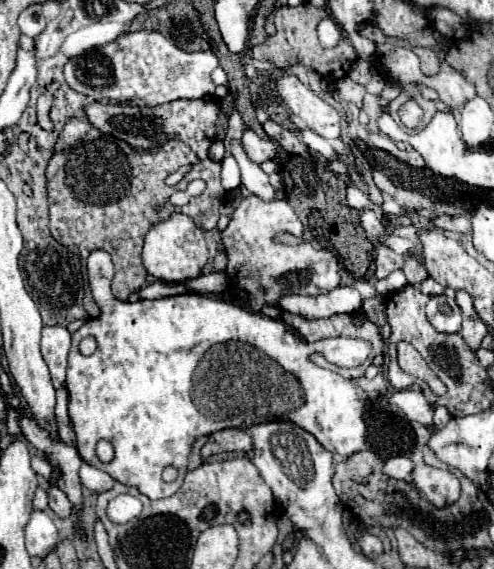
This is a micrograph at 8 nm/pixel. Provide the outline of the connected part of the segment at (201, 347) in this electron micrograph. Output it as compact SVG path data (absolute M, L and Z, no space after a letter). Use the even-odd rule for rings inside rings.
M96 249L90 253L88 257L88 279L90 279L90 289L92 289L92 295L94 295L94 301L98 303L100 307L100 317L94 319L94 321L88 321L84 323L74 335L72 335L72 347L70 347L70 353L68 353L68 377L66 377L66 389L70 387L70 403L68 403L68 411L70 411L70 419L72 419L72 427L76 431L76 449L78 453L86 459L86 463L106 471L112 479L120 481L122 485L130 485L130 487L138 487L140 493L144 493L148 499L162 499L162 497L170 497L174 495L180 485L182 485L182 479L186 475L186 461L188 461L188 455L192 451L192 443L198 435L210 435L210 433L216 433L216 431L222 431L222 429L250 429L252 425L258 425L258 423L266 423L266 421L292 421L294 425L306 429L308 433L312 433L318 443L328 449L330 453L334 453L336 457L350 457L358 451L364 451L368 449L368 431L370 431L370 425L366 421L366 415L368 413L378 413L378 411L386 411L386 413L394 413L394 409L390 409L388 405L384 405L382 401L378 399L372 399L364 389L356 387L354 383L348 383L348 379L340 377L338 373L332 373L332 371L326 371L318 365L314 365L308 357L310 353L318 351L326 357L326 361L330 363L338 363L340 367L358 367L362 365L366 359L368 359L368 353L370 353L370 345L364 341L364 339L344 339L344 341L336 341L336 339L328 339L328 341L316 341L316 343L306 343L302 341L302 337L298 337L294 331L290 331L280 319L270 319L266 315L260 315L260 313L254 313L254 311L248 311L246 307L242 305L236 305L236 303L228 303L228 301L222 301L222 299L210 299L210 297L204 297L204 295L198 295L198 293L186 293L186 295L176 295L176 297L164 297L164 299L152 299L152 301L146 301L144 303L128 303L128 301L118 301L112 291L110 291L110 271L114 269L114 263L112 263L112 257L110 253L102 251L102 249ZM88 335L94 335L96 343L98 343L98 349L96 353L92 353L90 357L84 357L78 353L78 343L88 337ZM100 439L106 439L114 445L114 459L110 463L102 463L98 457L96 457L96 443ZM166 465L172 465L178 469L178 477L176 481L172 483L164 483L162 481L162 469Z

